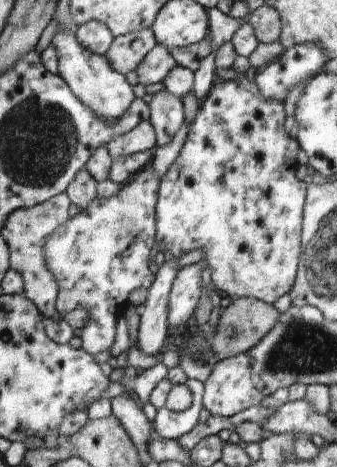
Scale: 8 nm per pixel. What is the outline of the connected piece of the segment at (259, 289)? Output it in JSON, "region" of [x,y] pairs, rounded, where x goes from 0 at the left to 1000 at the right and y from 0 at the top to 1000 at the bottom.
{"region":[[[718,165],[709,171],[647,173],[629,184],[617,203],[591,218],[591,233],[561,283],[516,349],[481,377],[478,409],[469,415],[469,520],[457,520],[469,537],[510,542],[513,550],[546,546],[573,533],[593,533],[611,555],[620,602],[656,632],[706,640],[715,636],[760,638],[810,651],[828,636],[855,627],[875,604],[881,576],[893,557],[893,473],[899,467],[902,418],[908,392],[878,383],[878,332],[884,332],[884,300],[843,276],[843,221],[819,210],[780,210],[763,178]]]}

